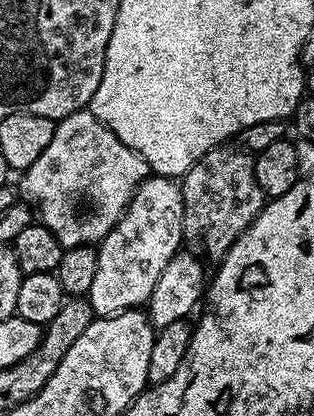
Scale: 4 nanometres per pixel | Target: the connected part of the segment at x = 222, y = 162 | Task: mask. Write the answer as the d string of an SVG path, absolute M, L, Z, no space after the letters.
M224 143L218 149L211 149L188 173L181 179L183 191L183 236L203 244L203 249L214 259L222 259L229 247L257 219L257 215L265 204L265 195L261 191L261 183L257 183L255 158L246 148L230 149L230 144Z

